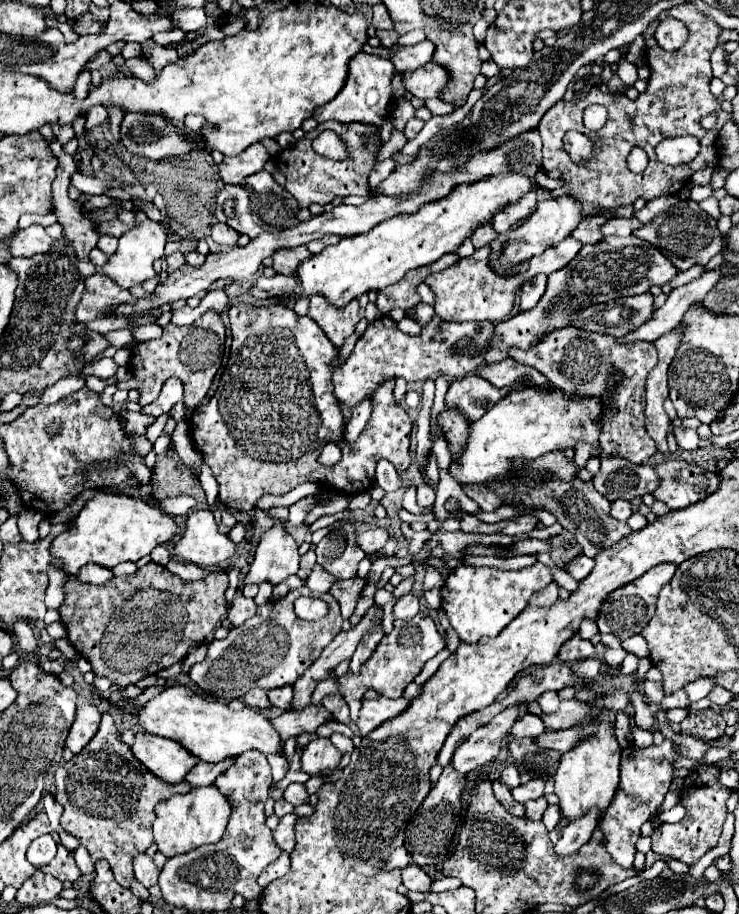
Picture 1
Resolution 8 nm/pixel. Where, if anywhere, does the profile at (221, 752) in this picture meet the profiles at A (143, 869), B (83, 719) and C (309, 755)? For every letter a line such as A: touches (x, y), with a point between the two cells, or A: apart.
A: apart
B: apart
C: apart

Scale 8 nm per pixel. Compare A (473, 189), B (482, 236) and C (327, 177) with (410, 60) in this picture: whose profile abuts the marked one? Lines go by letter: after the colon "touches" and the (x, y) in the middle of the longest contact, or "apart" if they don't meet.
A: apart
B: apart
C: apart

